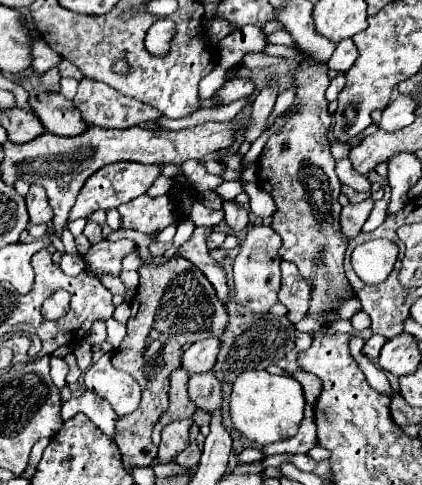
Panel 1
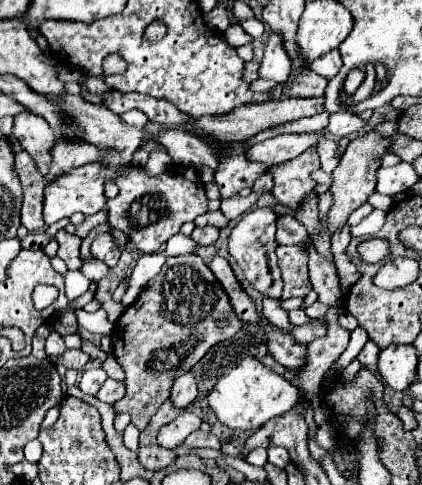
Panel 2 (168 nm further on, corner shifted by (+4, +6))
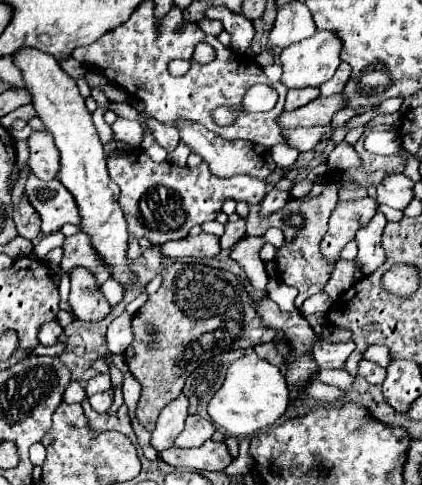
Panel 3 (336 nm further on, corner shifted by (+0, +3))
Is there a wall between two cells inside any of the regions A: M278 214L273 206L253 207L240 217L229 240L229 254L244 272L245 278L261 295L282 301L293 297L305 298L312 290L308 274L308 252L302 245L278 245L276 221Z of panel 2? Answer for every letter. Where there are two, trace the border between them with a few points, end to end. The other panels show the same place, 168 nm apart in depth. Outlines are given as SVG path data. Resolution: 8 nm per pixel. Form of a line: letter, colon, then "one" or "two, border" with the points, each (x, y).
A: two, border (278, 245), (275, 254), (283, 283), (280, 293), (281, 298)

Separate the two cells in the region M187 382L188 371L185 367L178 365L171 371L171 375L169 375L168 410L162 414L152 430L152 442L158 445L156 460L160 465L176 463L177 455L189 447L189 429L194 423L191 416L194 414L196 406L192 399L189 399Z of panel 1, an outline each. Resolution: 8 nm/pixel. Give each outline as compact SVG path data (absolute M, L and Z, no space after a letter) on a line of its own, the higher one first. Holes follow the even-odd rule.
M178 365L177 368L171 371L171 375L169 375L168 410L162 414L152 430L153 444L160 444L161 431L167 424L176 422L176 420L192 418L196 406L192 399L189 399L187 382L188 371L185 367Z
M192 418L176 420L163 428L156 457L160 465L176 463L177 455L189 447L189 429L193 423Z

